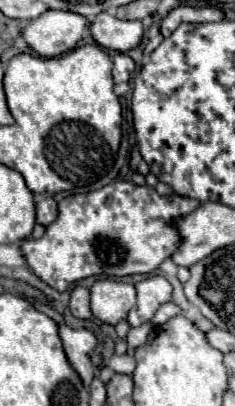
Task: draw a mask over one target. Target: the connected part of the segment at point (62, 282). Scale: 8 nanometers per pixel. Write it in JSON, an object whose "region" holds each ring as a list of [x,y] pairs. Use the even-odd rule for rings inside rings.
{"region":[[[115,181],[97,191],[69,195],[59,201],[59,217],[41,239],[21,241],[21,251],[29,269],[57,291],[65,291],[67,285],[93,275],[151,273],[177,249],[179,233],[169,221],[189,215],[197,205],[199,201],[189,197],[161,197],[153,187]]]}

